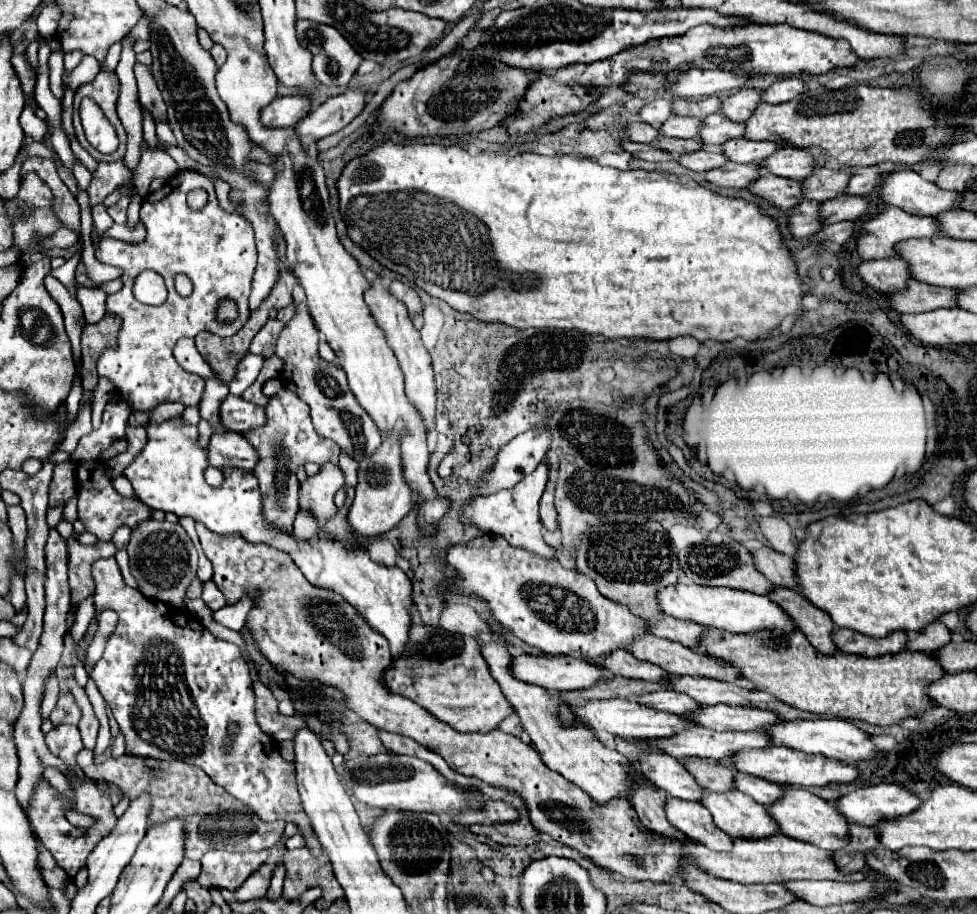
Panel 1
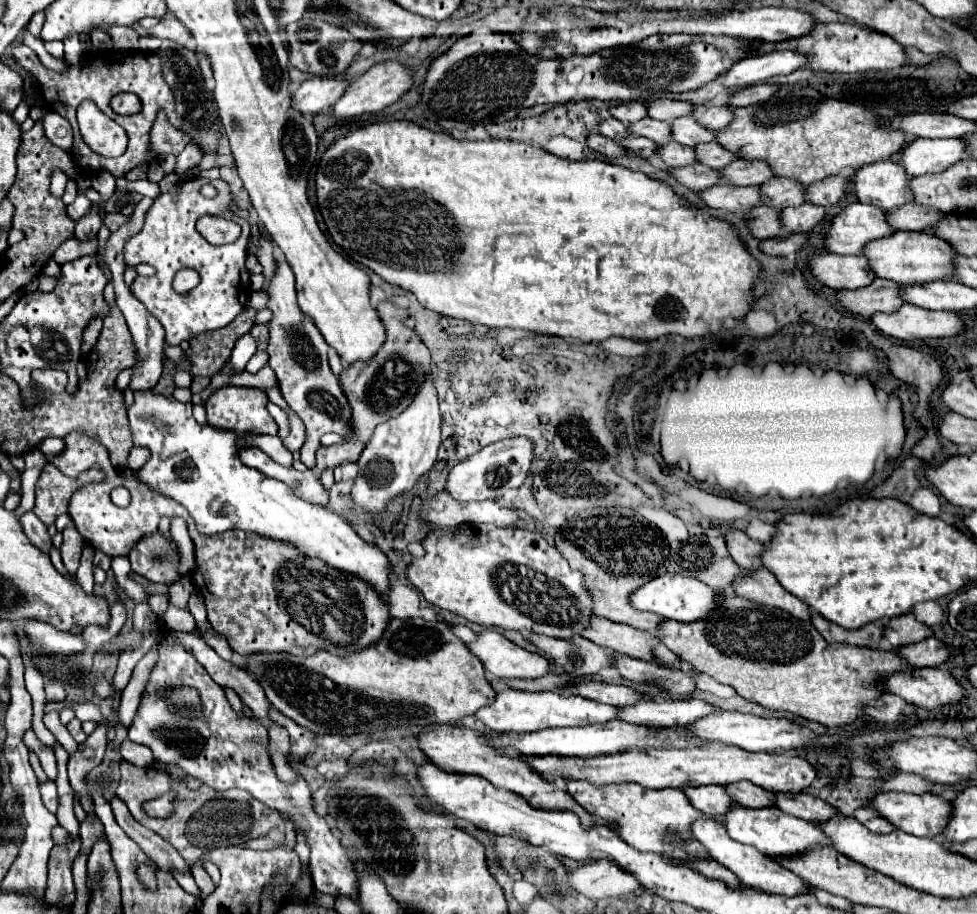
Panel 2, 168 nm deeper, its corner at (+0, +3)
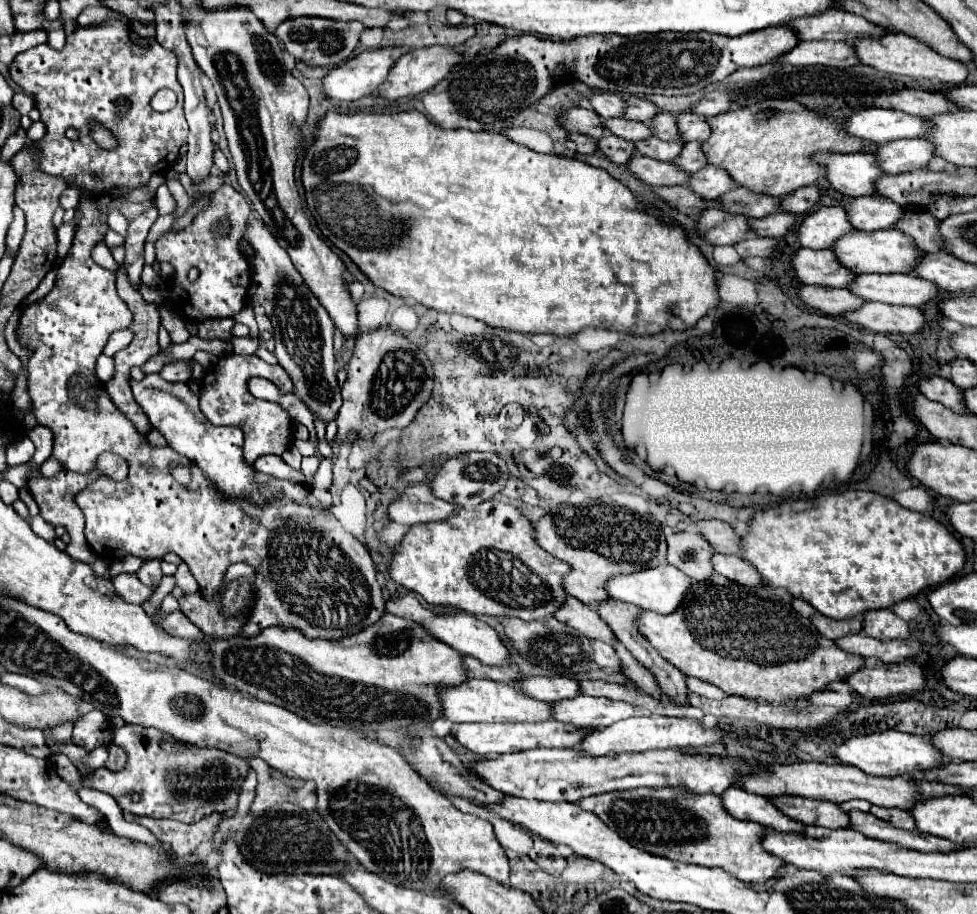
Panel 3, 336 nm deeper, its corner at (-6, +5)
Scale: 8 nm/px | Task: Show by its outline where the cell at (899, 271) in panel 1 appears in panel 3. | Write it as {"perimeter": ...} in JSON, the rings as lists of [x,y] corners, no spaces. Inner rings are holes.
{"perimeter":[[[801,248],[791,266],[795,274],[801,278],[803,284],[817,284],[817,286],[831,286],[831,288],[847,288],[857,274],[851,274],[849,268],[837,262],[833,250],[811,250]]]}

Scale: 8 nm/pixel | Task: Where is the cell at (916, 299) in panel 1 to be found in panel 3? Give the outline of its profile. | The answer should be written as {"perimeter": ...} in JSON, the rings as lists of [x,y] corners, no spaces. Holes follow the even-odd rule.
{"perimeter":[[[803,286],[799,296],[805,300],[805,304],[809,304],[829,316],[841,316],[841,314],[845,314],[849,310],[857,310],[865,304],[865,300],[855,298],[855,294],[849,294],[847,288]]]}

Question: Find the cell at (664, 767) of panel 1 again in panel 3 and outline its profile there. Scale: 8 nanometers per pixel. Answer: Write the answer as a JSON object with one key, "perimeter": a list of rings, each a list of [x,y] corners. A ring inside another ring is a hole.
{"perimeter":[[[731,786],[729,790],[725,790],[725,794],[721,794],[721,802],[723,802],[723,808],[733,818],[759,822],[761,826],[771,826],[777,832],[801,832],[803,830],[801,822],[787,818],[767,798],[751,794],[737,786]]]}

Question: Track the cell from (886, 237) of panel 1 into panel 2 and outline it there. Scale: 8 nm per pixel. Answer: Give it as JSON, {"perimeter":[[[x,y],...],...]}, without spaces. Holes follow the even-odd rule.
{"perimeter":[[[849,204],[831,222],[825,236],[825,250],[833,254],[861,254],[861,248],[895,230],[887,224],[885,212],[873,204]]]}

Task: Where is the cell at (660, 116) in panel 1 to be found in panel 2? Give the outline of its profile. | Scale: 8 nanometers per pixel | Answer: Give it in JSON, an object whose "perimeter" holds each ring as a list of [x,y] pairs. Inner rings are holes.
{"perimeter":[[[619,102],[609,108],[609,114],[613,118],[621,120],[623,124],[631,124],[631,122],[645,118],[645,112],[647,112],[647,108],[641,102]]]}

